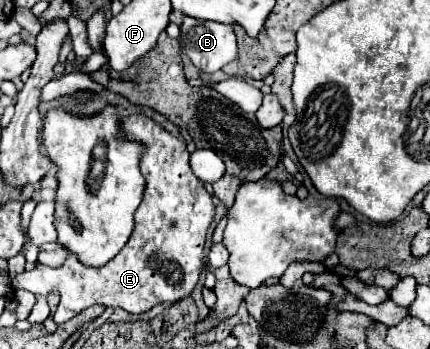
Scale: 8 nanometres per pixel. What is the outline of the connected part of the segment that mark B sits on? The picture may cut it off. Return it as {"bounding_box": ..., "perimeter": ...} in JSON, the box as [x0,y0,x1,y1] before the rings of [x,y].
{"bounding_box":[181,18,237,74],"perimeter":[[[183,18],[181,24],[181,46],[189,60],[205,74],[221,70],[225,64],[233,62],[237,52],[237,38],[233,26],[207,22],[197,18]]]}

